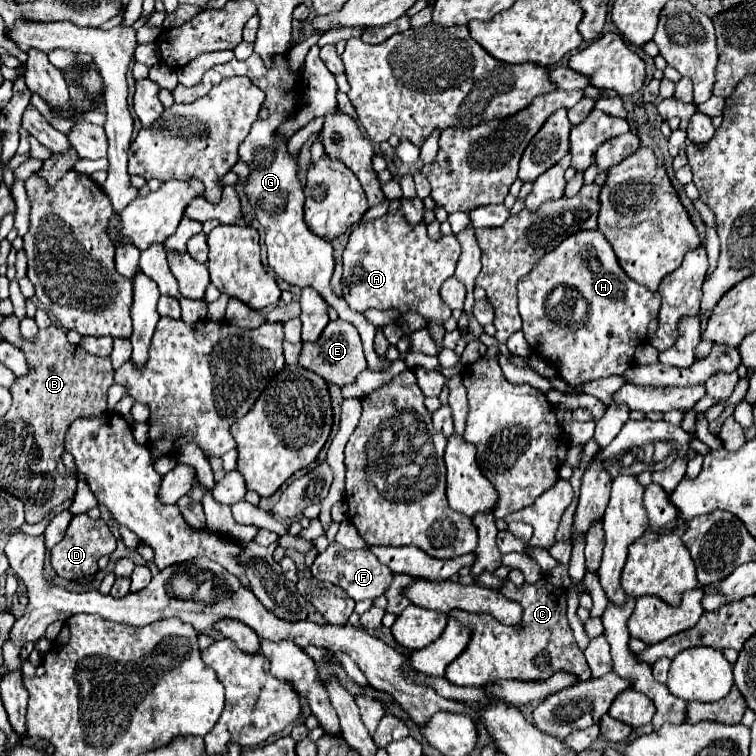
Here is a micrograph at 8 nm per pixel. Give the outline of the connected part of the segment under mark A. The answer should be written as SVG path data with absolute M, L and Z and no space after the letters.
M402 212L386 214L368 224L354 226L342 256L344 300L356 312L364 312L366 308L396 308L400 314L416 312L430 320L432 340L442 346L446 332L444 322L452 312L440 298L440 286L454 274L458 256L460 244L456 236L450 234L434 242L426 234L426 224L412 226L406 222Z

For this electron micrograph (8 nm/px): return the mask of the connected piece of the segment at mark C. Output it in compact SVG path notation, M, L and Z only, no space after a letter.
M542 576L542 580L528 584L524 582L520 588L516 588L512 582L504 582L502 588L498 588L500 594L504 594L508 600L518 602L522 606L522 620L520 620L520 628L518 626L504 626L500 624L494 616L490 614L470 614L464 610L452 610L450 616L456 618L462 626L468 626L470 630L470 642L464 648L464 652L446 668L446 678L452 684L458 686L482 686L486 682L496 682L496 680L540 680L540 678L548 678L552 672L556 670L566 670L572 674L582 674L588 664L584 660L584 652L578 648L572 630L568 626L568 618L566 618L566 590L562 588L554 588L552 582Z

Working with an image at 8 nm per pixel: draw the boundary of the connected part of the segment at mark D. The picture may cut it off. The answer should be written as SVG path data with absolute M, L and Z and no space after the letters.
M78 514L72 518L66 536L52 548L52 568L58 576L66 580L78 580L88 578L98 572L98 560L106 554L112 554L116 550L116 538L112 536L108 524L98 518L92 520L88 514Z

